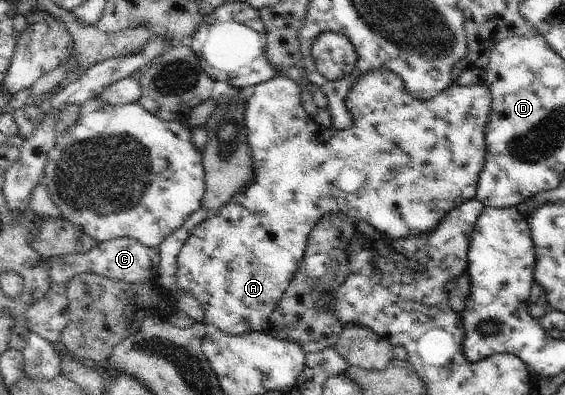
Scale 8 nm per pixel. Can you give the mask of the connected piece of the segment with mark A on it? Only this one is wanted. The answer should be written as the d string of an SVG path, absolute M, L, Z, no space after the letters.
M377 68L377 70L369 70L365 74L361 74L357 78L357 82L351 86L347 98L347 110L353 115L353 126L347 129L335 130L326 128L315 122L315 119L309 116L301 102L301 89L297 82L289 79L287 76L275 76L269 82L262 82L255 86L251 91L248 99L247 108L245 110L245 126L247 126L247 144L251 148L251 156L253 156L253 174L246 182L246 185L229 202L213 215L200 222L189 234L189 238L181 247L177 255L177 272L176 272L176 288L187 291L203 309L204 317L201 323L213 324L219 328L221 332L231 336L241 336L247 332L263 332L267 328L267 323L273 310L277 308L283 294L287 290L289 283L295 278L295 273L299 270L299 265L304 259L304 252L312 233L317 226L317 222L325 216L325 214L347 214L349 218L357 220L365 220L369 222L373 228L376 228L380 234L389 236L391 240L399 238L413 238L413 236L421 236L421 234L429 234L437 228L437 222L441 222L441 218L447 212L461 206L463 202L467 202L472 198L476 198L477 181L479 174L483 172L485 166L485 158L487 158L487 144L485 144L485 128L489 122L489 114L491 114L491 106L493 106L493 98L491 98L491 90L485 84L477 84L477 86L455 86L451 85L447 90L437 94L431 100L423 101L413 98L399 74L387 70L387 68Z

